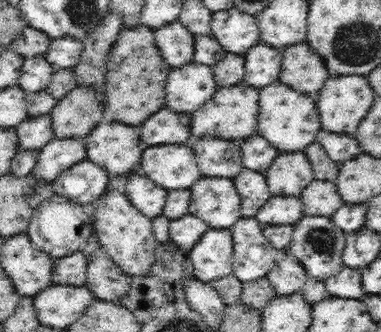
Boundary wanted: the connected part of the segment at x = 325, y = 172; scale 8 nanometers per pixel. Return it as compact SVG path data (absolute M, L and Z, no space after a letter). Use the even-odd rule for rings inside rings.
M320 130L316 134L315 140L303 148L303 152L311 165L311 169L313 169L315 180L328 180L335 183L342 163L333 162L329 158L328 152L322 143L325 135L326 133Z

